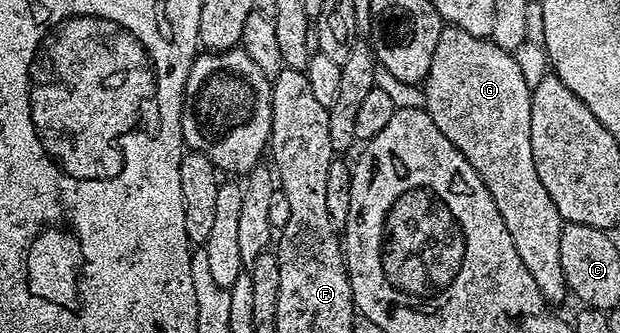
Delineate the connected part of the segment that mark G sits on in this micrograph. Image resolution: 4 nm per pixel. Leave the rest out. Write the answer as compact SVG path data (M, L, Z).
M444 27L441 39L437 39L437 51L433 51L429 75L421 86L427 97L427 114L433 123L437 123L437 127L441 127L445 139L449 139L449 143L453 143L453 147L457 147L457 151L469 159L473 171L477 171L485 183L489 195L493 195L493 203L497 203L497 211L501 211L501 219L505 219L505 227L509 227L509 235L513 235L513 247L517 247L521 263L525 263L537 287L541 287L541 295L545 295L545 299L552 303L558 303L563 296L566 298L569 290L565 271L561 271L561 231L565 222L534 166L530 142L533 87L525 83L521 76L521 67L517 67L515 54L505 52L486 37L474 37L469 35L469 31Z

